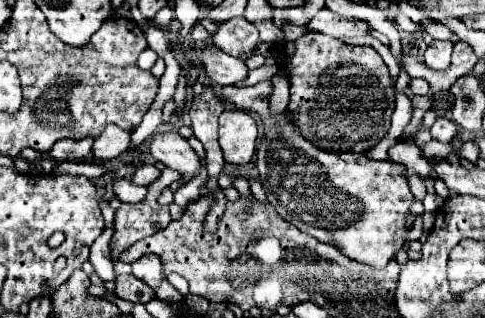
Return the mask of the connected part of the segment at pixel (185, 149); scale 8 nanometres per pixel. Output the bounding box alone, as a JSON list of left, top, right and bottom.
[150,132,202,178]

